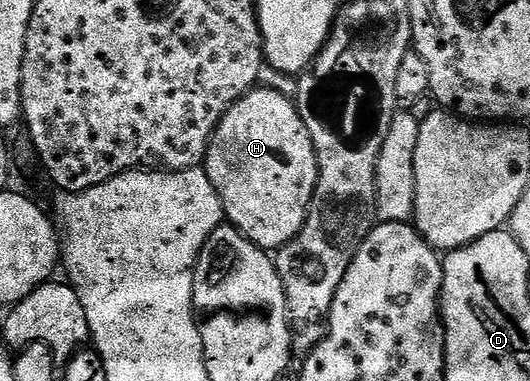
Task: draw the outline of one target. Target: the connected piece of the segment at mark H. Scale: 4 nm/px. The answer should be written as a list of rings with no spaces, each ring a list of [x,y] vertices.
[[[264,85],[248,91],[239,101],[227,109],[227,113],[219,121],[219,125],[213,130],[213,135],[209,138],[209,148],[205,151],[203,160],[203,170],[209,175],[209,180],[213,182],[213,188],[221,199],[221,205],[225,209],[228,222],[236,227],[245,238],[250,239],[256,247],[264,249],[266,252],[273,253],[290,243],[296,235],[300,235],[305,218],[309,216],[309,206],[313,200],[313,191],[317,187],[317,151],[313,147],[311,137],[307,133],[307,125],[299,117],[294,100],[285,95],[280,95],[277,91],[268,91]]]

